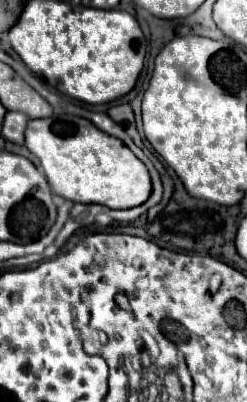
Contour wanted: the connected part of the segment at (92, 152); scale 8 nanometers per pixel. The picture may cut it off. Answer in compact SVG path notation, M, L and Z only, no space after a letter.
M80 116L30 120L26 128L26 146L40 160L40 166L48 178L52 192L66 200L80 202L80 204L102 204L108 208L134 208L144 204L152 192L150 174L144 162L138 160L122 140L108 136L106 132L98 130L96 126L92 126L88 120Z

